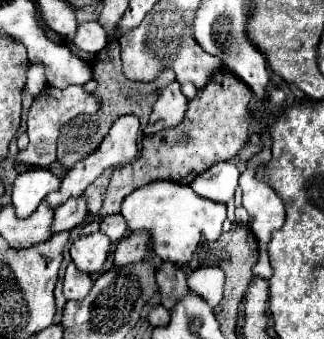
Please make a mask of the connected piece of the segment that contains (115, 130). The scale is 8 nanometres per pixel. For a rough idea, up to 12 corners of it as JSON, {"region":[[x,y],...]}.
{"region":[[119,117],[45,201],[79,197],[105,169],[137,157],[139,119]]}

